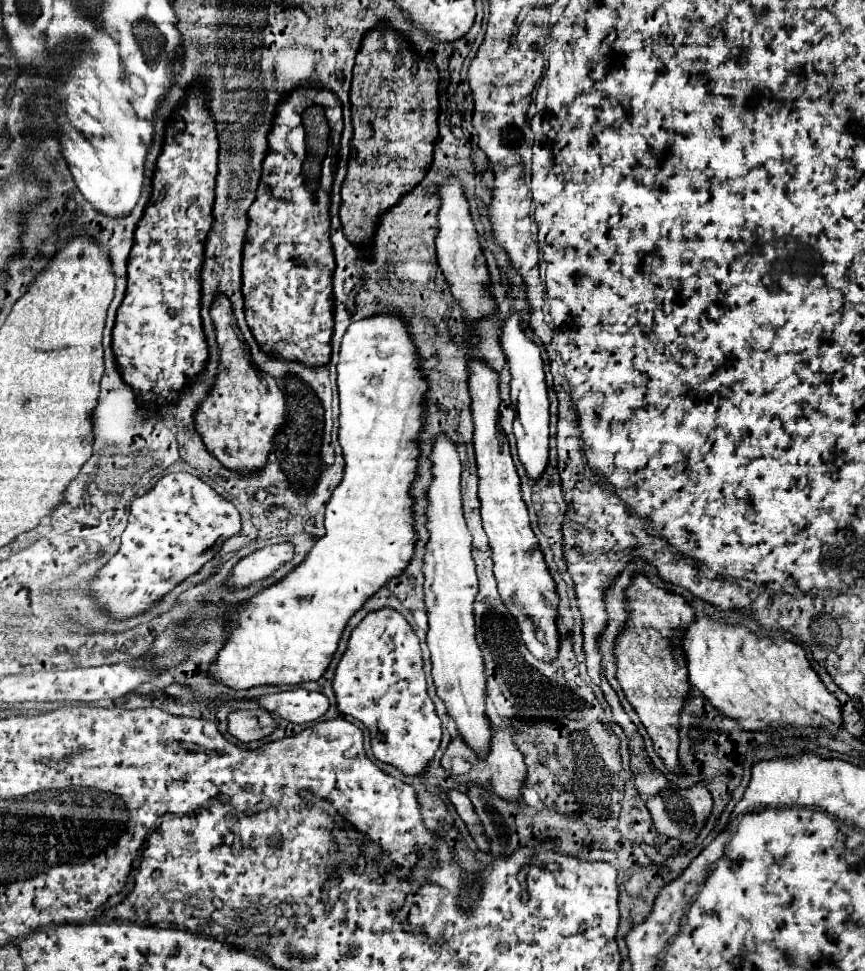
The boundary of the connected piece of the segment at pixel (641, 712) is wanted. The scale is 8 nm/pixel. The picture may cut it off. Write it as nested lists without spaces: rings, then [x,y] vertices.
[[[634,574],[630,586],[626,588],[626,610],[628,622],[624,630],[616,636],[614,644],[614,664],[616,680],[622,686],[626,700],[636,710],[640,722],[648,730],[654,742],[654,752],[664,760],[672,772],[678,768],[678,714],[682,702],[690,692],[688,670],[684,664],[684,654],[680,650],[680,636],[694,620],[690,604],[664,588],[654,586],[644,574]]]

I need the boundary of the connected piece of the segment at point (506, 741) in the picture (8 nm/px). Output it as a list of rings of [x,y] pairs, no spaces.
[[[490,724],[490,730],[492,730],[492,738],[490,738],[490,750],[488,750],[486,756],[478,756],[472,748],[466,746],[466,742],[460,736],[456,736],[448,744],[448,750],[446,750],[444,758],[442,758],[442,768],[444,770],[450,770],[452,758],[454,756],[462,756],[466,762],[470,762],[470,772],[458,776],[456,782],[476,782],[476,784],[484,784],[484,786],[490,786],[500,798],[516,800],[516,798],[520,798],[520,784],[526,780],[524,758],[522,758],[520,750],[516,748],[516,744],[512,740],[512,734],[508,730],[500,730],[494,724]]]

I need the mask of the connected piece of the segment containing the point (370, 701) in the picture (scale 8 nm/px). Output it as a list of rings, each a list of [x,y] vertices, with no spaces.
[[[392,610],[370,612],[350,634],[332,688],[342,714],[360,720],[372,738],[372,752],[378,760],[396,766],[404,774],[420,774],[440,746],[442,730],[434,702],[426,692],[422,652],[418,636],[408,620]]]

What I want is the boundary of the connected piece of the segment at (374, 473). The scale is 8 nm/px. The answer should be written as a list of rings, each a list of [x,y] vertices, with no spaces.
[[[376,314],[376,316],[370,316],[370,318],[364,318],[364,320],[358,320],[358,322],[350,324],[350,328],[346,330],[346,334],[344,334],[344,338],[340,342],[340,360],[338,360],[338,366],[336,366],[336,370],[338,370],[338,392],[340,392],[338,442],[342,446],[346,466],[344,466],[344,478],[336,486],[336,490],[332,492],[330,502],[326,506],[326,534],[314,544],[314,548],[308,552],[306,560],[300,566],[296,566],[280,582],[276,582],[276,584],[264,588],[262,592],[258,592],[252,600],[248,600],[244,606],[240,606],[240,610],[236,614],[230,616],[232,618],[232,632],[228,634],[226,646],[220,650],[218,660],[208,670],[216,680],[224,682],[226,686],[238,688],[238,690],[246,690],[246,688],[262,686],[262,684],[300,684],[300,682],[308,682],[308,680],[318,680],[324,674],[324,670],[328,668],[328,664],[332,660],[332,654],[338,648],[338,640],[340,640],[340,634],[342,634],[348,618],[356,610],[360,610],[362,604],[378,588],[382,588],[390,578],[398,576],[408,566],[408,562],[412,558],[414,542],[416,542],[416,534],[414,534],[414,528],[412,528],[412,514],[410,514],[410,506],[412,506],[410,484],[414,480],[414,470],[416,470],[416,460],[418,460],[416,442],[418,442],[418,432],[420,432],[420,426],[422,426],[422,412],[424,412],[424,408],[420,404],[422,404],[422,396],[424,396],[424,392],[428,388],[424,378],[418,372],[416,360],[418,360],[416,348],[410,342],[410,336],[408,336],[408,330],[404,328],[404,322],[400,322],[400,318],[396,314]]]

